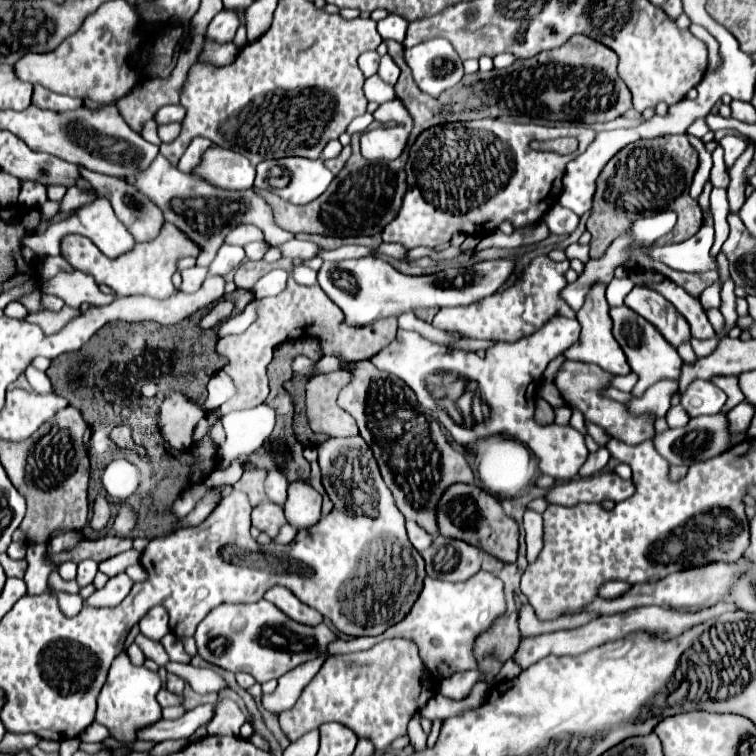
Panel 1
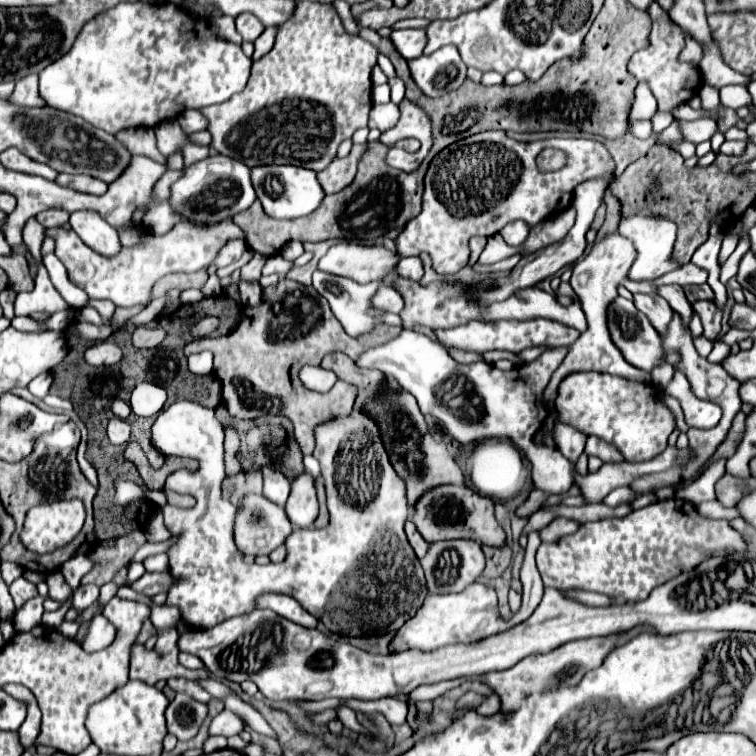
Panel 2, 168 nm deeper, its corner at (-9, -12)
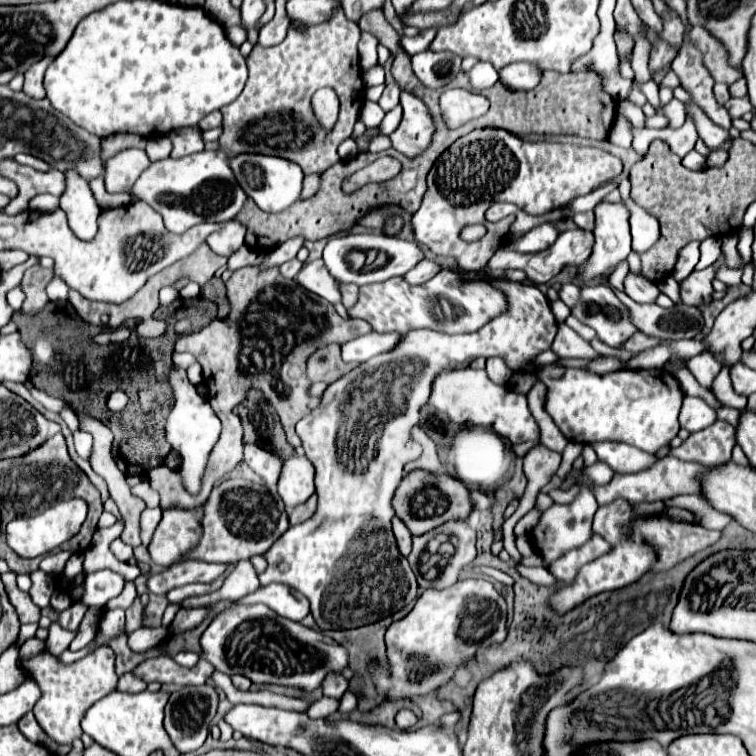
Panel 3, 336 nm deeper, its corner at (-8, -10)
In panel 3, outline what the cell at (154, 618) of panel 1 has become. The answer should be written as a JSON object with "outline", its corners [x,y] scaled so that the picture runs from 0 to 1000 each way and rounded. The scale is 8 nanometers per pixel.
{"outline":[[[319,741],[313,746],[313,751],[298,765],[295,775],[279,786],[271,788],[253,788],[245,791],[242,796],[237,796],[239,802],[276,802],[287,794],[316,794],[324,786],[332,786],[343,778],[343,767],[340,767],[340,757],[332,741]]]}

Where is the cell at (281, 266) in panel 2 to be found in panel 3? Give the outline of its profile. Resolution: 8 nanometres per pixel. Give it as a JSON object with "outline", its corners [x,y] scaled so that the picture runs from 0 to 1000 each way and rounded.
{"outline":[[[390,341],[390,344],[382,344],[382,347],[372,349],[372,352],[369,352],[369,360],[372,360],[377,368],[390,368],[393,360],[398,357],[398,352],[401,352],[401,347],[396,347],[396,344]]]}

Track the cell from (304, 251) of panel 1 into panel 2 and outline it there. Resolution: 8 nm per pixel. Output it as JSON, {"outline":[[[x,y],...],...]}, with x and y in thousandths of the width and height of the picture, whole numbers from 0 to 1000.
{"outline":[[[450,320],[434,331],[434,336],[421,347],[421,354],[442,365],[458,365],[484,373],[505,373],[529,347],[526,333],[516,333],[508,325],[479,325],[468,320]]]}

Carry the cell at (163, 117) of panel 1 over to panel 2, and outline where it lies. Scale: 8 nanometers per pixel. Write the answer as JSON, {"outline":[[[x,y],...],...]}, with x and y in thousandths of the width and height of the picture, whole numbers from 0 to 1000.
{"outline":[[[249,146],[235,156],[235,164],[241,167],[241,172],[246,177],[262,175],[262,172],[272,172],[275,169],[275,159],[262,148],[262,146]]]}

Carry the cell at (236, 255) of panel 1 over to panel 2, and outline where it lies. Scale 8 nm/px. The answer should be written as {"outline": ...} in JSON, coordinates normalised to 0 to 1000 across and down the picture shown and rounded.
{"outline":[[[304,317],[304,320],[299,320],[299,323],[294,325],[294,331],[288,333],[283,349],[286,349],[288,354],[302,352],[302,349],[307,349],[310,344],[315,344],[315,341],[323,336],[323,331],[325,331],[325,320],[323,320],[323,317]]]}

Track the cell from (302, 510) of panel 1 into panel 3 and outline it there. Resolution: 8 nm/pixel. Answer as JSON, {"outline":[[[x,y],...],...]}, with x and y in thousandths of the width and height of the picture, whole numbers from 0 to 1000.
{"outline":[[[388,603],[374,611],[374,624],[369,632],[369,656],[377,664],[380,677],[385,677],[396,667],[403,667],[409,656],[414,656],[414,627],[414,614],[403,603]]]}

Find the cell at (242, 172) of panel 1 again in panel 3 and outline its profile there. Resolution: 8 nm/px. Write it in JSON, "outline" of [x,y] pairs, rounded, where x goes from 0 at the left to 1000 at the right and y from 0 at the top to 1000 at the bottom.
{"outline":[[[295,198],[261,201],[239,212],[202,214],[192,230],[176,246],[176,257],[202,272],[216,286],[218,302],[229,310],[242,310],[266,294],[303,294],[321,275],[327,259],[313,243],[311,230],[303,220],[306,206]]]}

